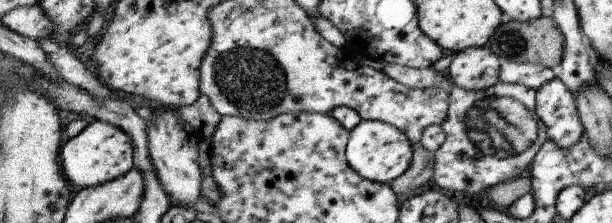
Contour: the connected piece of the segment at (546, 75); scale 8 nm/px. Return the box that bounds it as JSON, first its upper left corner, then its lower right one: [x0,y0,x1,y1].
[500,60,555,90]

